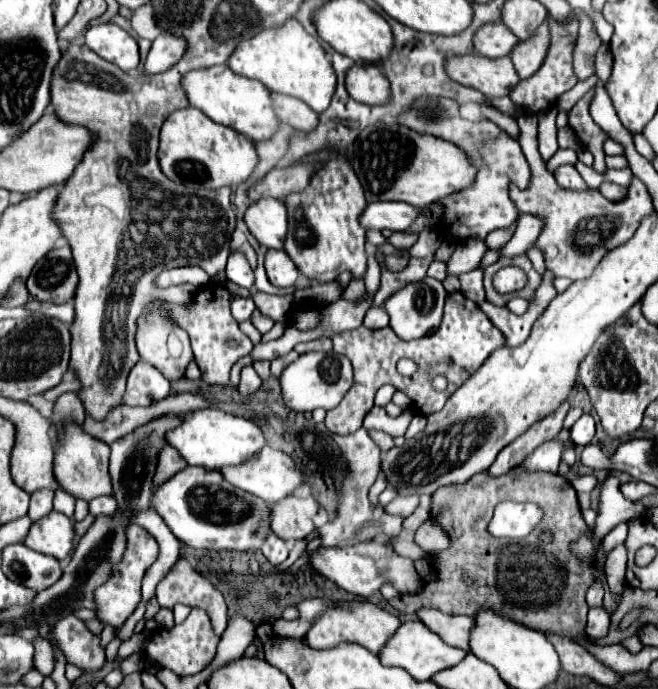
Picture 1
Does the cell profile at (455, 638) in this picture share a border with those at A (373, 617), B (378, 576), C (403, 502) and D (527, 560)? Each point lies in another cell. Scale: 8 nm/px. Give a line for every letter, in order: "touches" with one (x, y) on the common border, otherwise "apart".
A: apart
B: apart
C: apart
D: touches (443, 611)

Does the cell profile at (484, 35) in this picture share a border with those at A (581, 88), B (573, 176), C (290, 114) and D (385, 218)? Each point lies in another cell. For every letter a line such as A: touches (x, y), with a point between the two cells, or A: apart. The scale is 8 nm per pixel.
A: apart
B: apart
C: apart
D: apart

